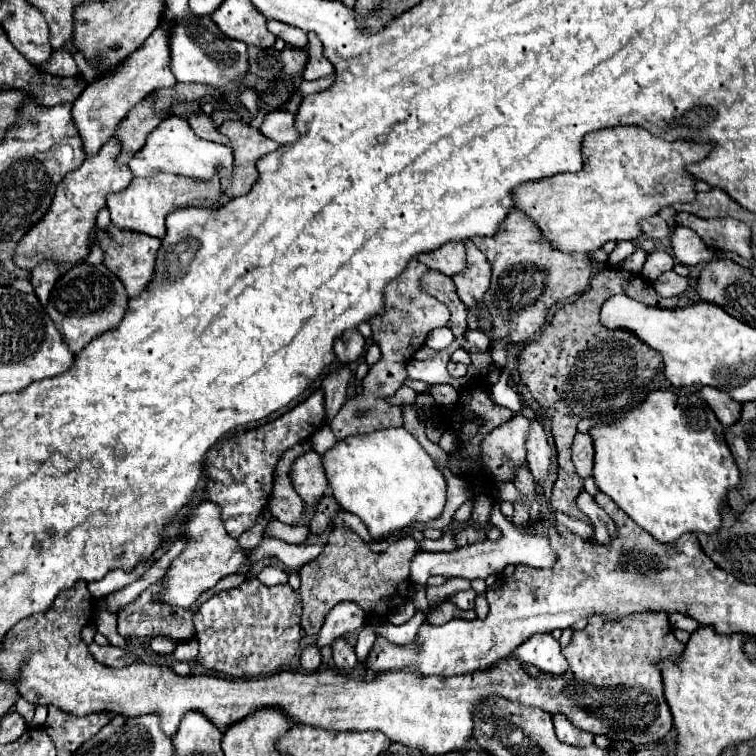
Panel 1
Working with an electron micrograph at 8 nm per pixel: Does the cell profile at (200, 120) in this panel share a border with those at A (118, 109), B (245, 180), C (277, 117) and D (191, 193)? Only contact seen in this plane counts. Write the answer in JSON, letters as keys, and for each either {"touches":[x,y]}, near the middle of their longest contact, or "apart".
{"A":"apart","B":{"touches":[224,135]},"C":"apart","D":"apart"}

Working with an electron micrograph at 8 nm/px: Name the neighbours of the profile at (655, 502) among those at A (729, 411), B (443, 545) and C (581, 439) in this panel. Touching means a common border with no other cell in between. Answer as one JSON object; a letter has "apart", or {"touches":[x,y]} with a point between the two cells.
{"A":{"touches":[710,408]},"B":"apart","C":{"touches":[593,452]}}

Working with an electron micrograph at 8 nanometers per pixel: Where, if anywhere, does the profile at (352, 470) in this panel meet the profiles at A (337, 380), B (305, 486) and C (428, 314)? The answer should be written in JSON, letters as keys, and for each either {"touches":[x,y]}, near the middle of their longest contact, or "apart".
{"A":"apart","B":{"touches":[323,470]},"C":{"touches":[369,432]}}

